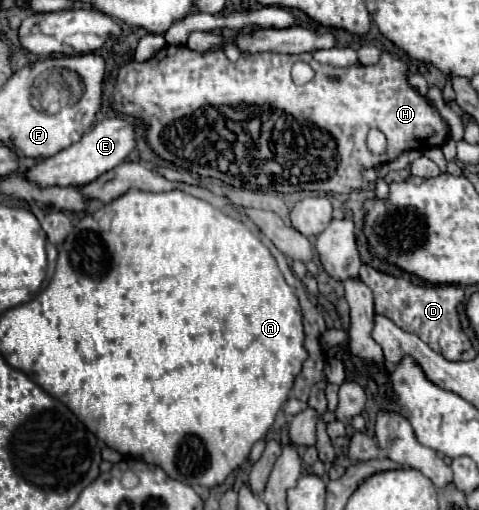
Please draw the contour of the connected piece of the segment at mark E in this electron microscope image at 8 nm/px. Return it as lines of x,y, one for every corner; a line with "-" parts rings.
119,117
103,119
87,135
83,135
83,139
59,151
57,155
35,163
23,175
27,175
31,183
39,183
39,187
69,187
69,185
81,187
95,181
99,175
107,173
111,167
117,167
119,163
123,163
125,157
133,151
133,147
135,147
133,127
127,121

